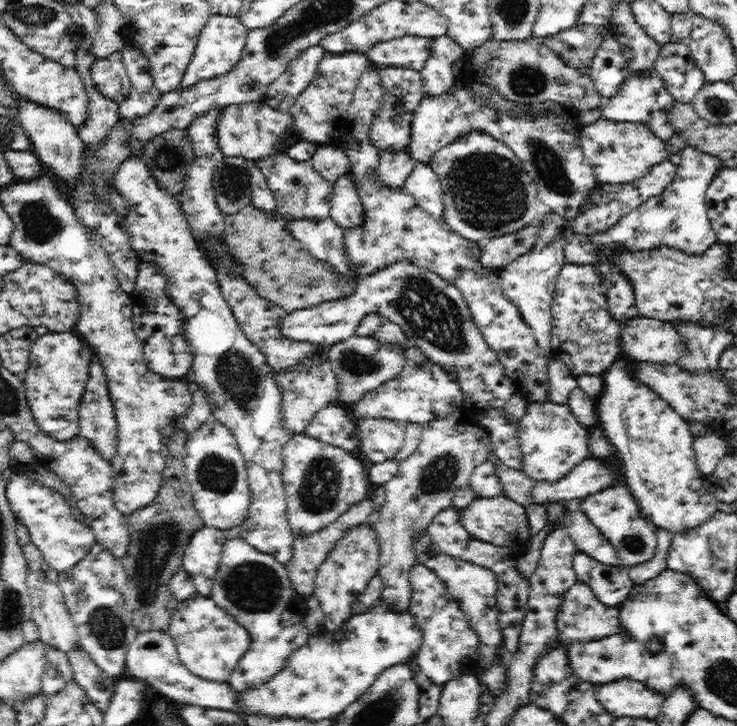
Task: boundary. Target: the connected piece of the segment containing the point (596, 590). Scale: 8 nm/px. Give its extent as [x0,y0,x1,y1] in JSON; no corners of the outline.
[573,552,634,608]

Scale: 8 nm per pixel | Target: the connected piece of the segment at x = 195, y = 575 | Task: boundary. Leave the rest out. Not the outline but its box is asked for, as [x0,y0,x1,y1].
[182,525,226,597]

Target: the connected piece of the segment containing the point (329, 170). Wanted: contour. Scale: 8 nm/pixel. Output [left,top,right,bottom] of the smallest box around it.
[309,144,351,184]

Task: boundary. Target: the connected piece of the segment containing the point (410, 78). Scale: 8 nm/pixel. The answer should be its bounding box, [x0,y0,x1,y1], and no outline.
[370,67,423,152]

